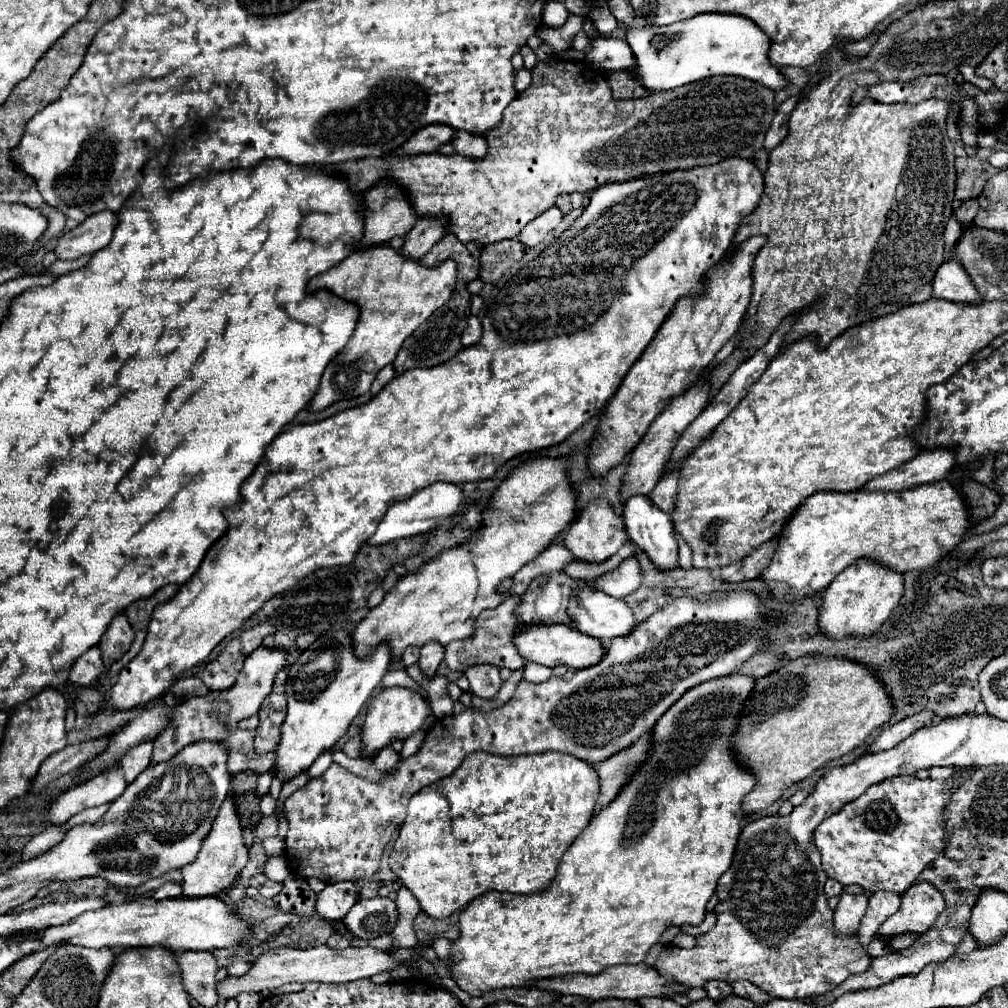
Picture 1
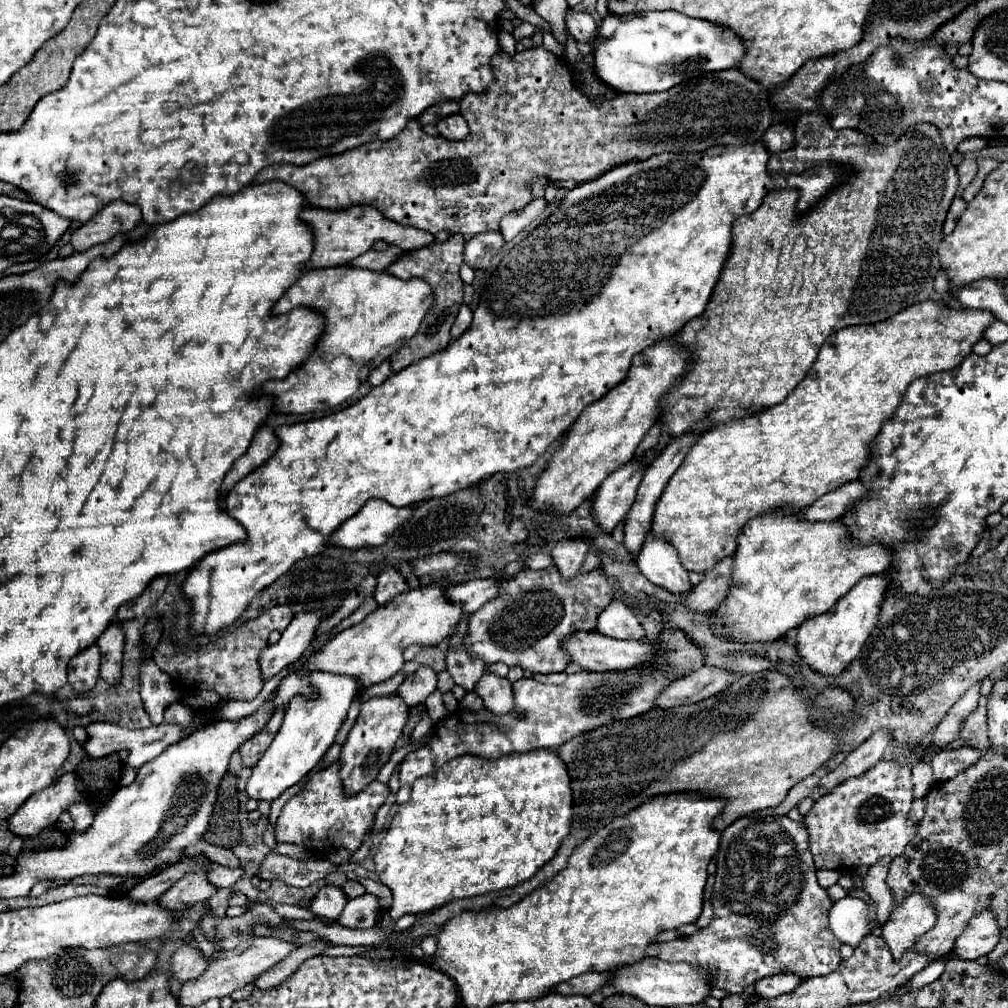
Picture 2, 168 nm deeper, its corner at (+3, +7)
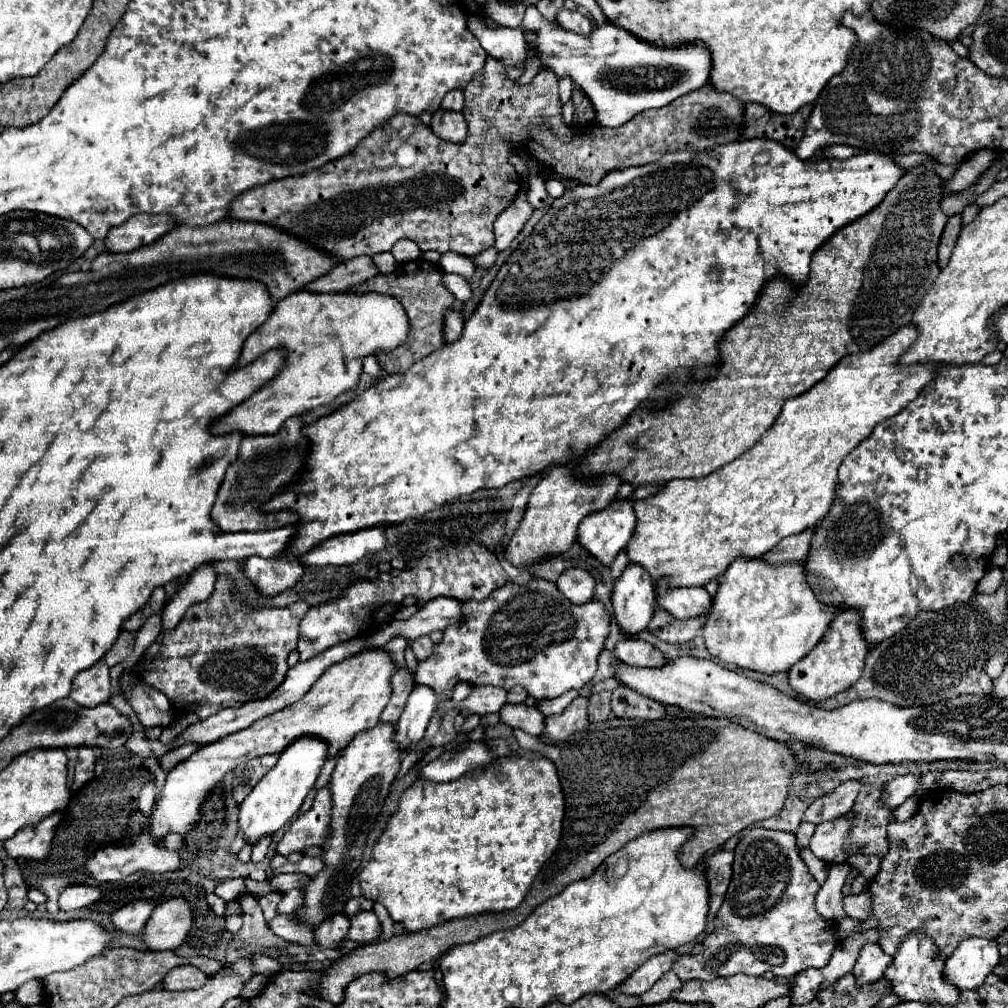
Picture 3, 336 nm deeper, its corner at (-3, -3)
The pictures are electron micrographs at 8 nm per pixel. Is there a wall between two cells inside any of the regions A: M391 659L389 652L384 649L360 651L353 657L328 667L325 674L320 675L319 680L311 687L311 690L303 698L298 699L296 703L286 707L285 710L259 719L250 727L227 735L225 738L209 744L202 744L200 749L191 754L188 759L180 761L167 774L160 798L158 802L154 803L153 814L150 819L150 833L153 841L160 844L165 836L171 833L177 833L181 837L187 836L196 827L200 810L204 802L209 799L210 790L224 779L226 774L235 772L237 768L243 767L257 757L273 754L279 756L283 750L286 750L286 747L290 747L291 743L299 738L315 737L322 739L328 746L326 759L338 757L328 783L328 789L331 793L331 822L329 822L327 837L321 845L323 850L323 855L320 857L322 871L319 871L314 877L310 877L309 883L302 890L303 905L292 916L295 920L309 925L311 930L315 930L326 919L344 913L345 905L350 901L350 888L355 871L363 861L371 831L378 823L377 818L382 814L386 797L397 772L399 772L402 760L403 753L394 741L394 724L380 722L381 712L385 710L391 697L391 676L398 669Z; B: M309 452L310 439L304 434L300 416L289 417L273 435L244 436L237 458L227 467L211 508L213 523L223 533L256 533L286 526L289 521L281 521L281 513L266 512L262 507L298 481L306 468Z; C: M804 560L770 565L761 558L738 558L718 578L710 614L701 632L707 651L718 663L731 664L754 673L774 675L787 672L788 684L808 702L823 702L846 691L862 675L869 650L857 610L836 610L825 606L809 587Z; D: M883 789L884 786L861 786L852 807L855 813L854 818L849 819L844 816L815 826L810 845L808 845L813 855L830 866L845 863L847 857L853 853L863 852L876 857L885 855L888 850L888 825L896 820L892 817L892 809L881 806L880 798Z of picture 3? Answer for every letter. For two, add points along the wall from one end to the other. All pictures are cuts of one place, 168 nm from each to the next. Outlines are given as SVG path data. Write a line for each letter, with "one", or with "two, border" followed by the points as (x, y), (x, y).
A: two, border (380, 722), (371, 728), (359, 732), (338, 756)
B: one
C: two, border (840, 610), (830, 620), (815, 646), (787, 672)
D: one

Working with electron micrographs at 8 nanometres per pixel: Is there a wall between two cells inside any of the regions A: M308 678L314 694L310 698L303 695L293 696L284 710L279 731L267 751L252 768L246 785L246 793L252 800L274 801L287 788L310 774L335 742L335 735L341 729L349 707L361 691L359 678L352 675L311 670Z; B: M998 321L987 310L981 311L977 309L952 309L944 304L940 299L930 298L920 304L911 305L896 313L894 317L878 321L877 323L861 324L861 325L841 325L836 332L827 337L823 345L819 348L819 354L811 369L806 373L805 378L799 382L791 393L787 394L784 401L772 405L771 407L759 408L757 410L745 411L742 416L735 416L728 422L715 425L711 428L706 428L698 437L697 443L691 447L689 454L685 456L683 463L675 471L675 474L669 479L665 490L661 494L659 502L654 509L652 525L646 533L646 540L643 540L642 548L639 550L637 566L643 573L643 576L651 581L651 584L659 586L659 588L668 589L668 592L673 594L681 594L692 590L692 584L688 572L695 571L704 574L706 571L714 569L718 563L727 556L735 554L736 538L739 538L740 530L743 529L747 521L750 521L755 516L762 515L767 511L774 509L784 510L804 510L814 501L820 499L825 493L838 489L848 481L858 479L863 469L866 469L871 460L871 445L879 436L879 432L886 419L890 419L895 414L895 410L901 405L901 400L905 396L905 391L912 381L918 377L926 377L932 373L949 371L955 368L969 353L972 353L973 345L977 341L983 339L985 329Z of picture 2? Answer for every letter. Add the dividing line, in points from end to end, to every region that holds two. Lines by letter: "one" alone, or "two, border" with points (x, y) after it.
A: one
B: two, border (650, 528), (656, 533), (662, 534), (674, 546), (679, 555), (680, 562), (687, 572)

